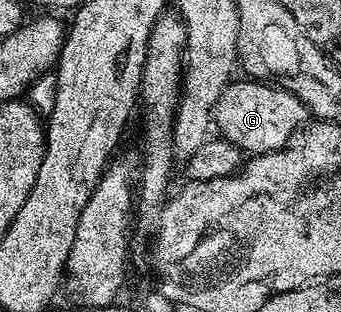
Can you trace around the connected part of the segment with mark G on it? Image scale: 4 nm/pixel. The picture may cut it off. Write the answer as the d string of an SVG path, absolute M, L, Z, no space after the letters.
M241 79L227 84L214 104L212 124L217 135L232 142L246 154L259 156L280 150L307 123L308 113L304 102L300 102L296 94L273 83Z

